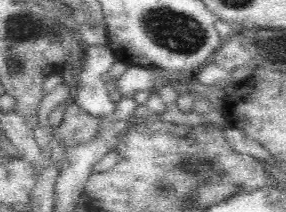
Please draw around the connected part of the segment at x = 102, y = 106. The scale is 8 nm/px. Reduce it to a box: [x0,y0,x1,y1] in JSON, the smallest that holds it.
[75,45,117,119]

